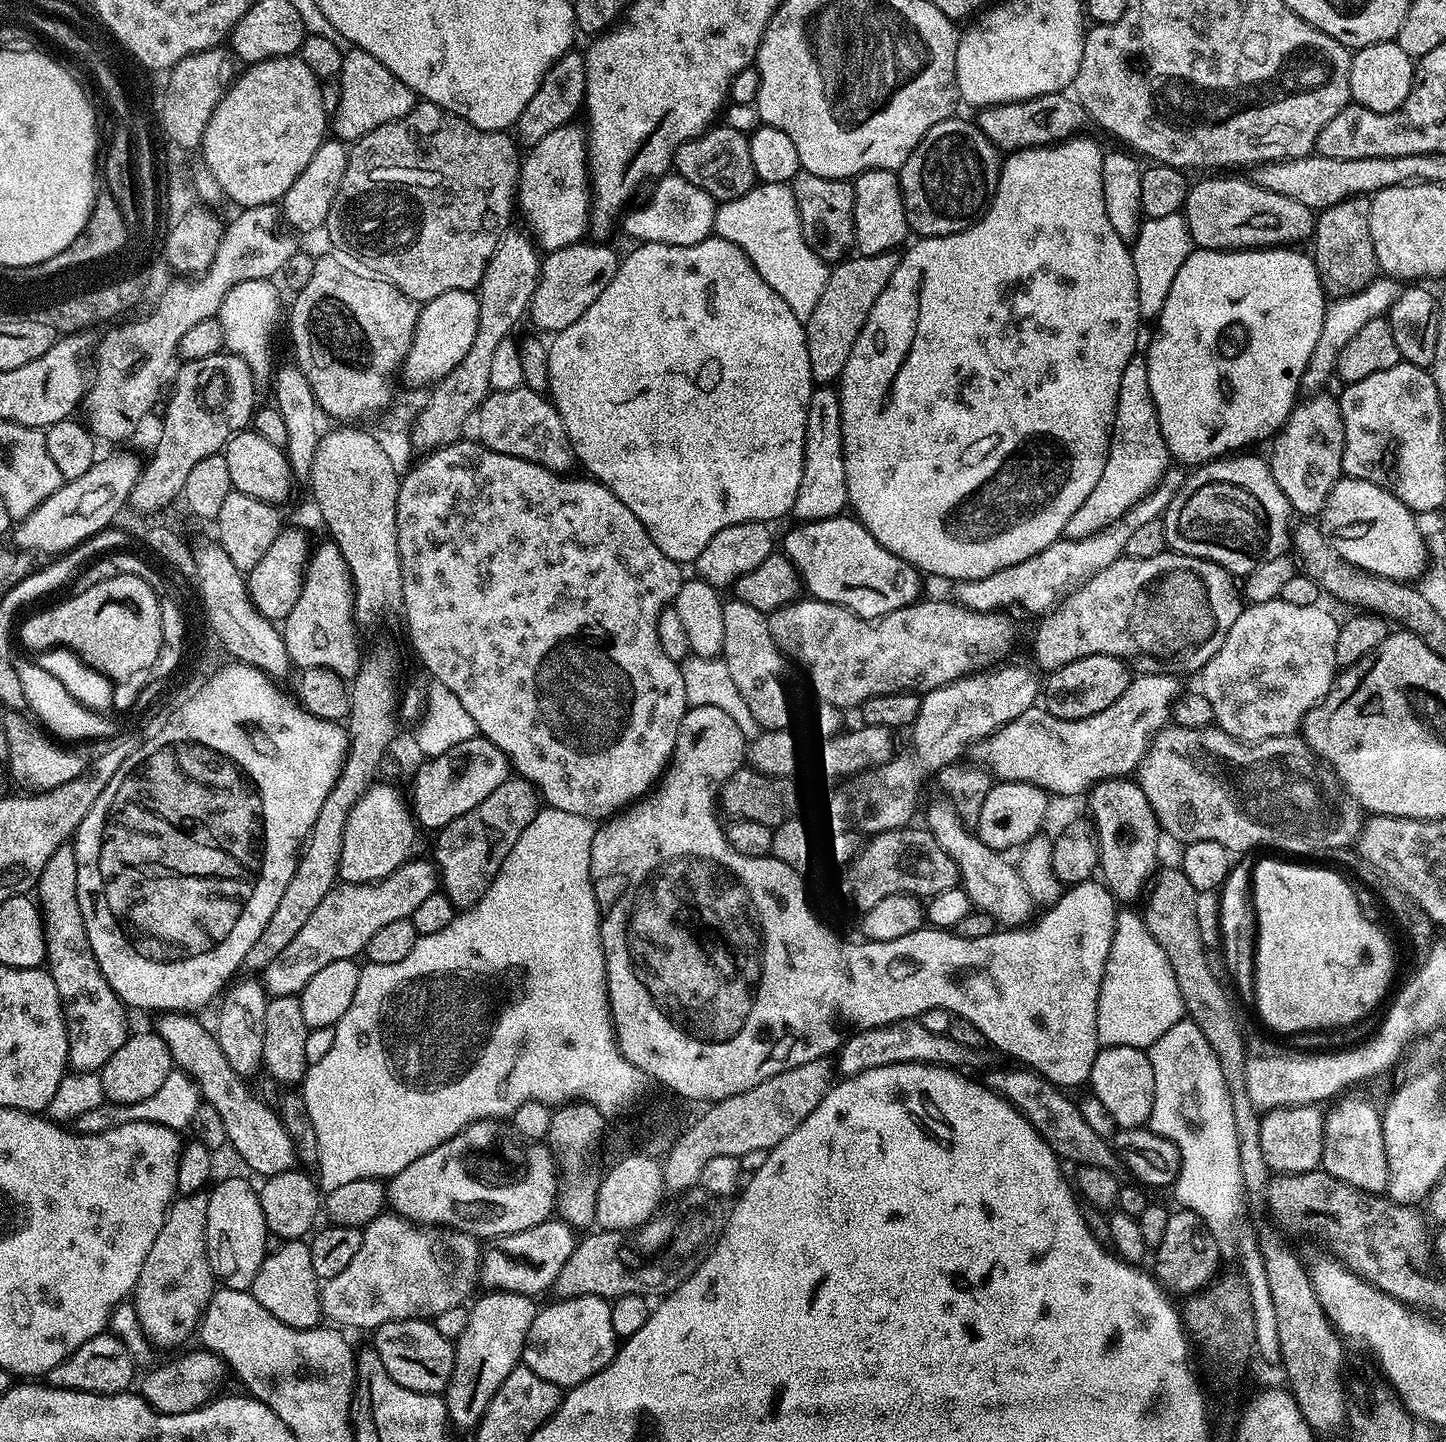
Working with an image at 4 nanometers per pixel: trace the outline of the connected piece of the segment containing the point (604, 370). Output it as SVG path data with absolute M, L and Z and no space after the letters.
M713 234L707 240L690 246L640 242L635 247L636 249L633 250L632 256L626 257L625 260L623 257L617 263L616 273L610 282L610 286L606 286L606 290L602 290L602 294L598 294L598 299L590 306L590 310L586 310L586 314L582 314L582 318L578 318L578 322L566 326L566 330L555 333L551 337L548 344L548 392L552 403L555 404L558 414L562 418L562 422L566 426L566 434L572 442L572 452L576 456L579 467L584 467L588 471L585 473L591 479L605 484L626 505L634 514L634 518L638 518L638 522L644 524L644 528L652 536L654 546L658 546L658 550L662 550L662 554L666 554L666 558L675 560L681 566L687 566L687 564L691 565L696 561L698 554L702 554L702 550L706 550L706 542L710 542L710 538L714 538L714 534L718 534L718 530L726 530L726 526L734 526L751 520L773 522L772 520L778 519L779 516L785 515L787 517L791 513L794 498L798 494L798 486L802 482L806 414L808 413L808 403L812 397L814 387L814 381L810 374L810 354L806 350L806 338L804 337L802 321L794 314L794 310L790 310L790 306L786 306L786 302L782 302L782 298L778 298L778 294L774 294L774 290L770 290L770 286L766 286L766 278L762 278L762 274L758 274L758 270L754 270L750 258L746 256L742 249L734 246L734 242L726 242Z

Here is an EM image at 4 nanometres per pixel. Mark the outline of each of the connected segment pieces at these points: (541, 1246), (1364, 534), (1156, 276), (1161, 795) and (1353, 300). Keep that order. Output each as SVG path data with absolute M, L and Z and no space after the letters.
M549 1218L543 1220L538 1226L530 1226L530 1230L522 1230L509 1236L499 1237L493 1243L496 1244L493 1248L485 1247L483 1249L480 1258L479 1283L485 1284L483 1287L488 1290L517 1292L523 1296L539 1297L539 1292L544 1292L547 1288L549 1291L553 1287L558 1276L558 1270L562 1270L562 1266L566 1264L566 1258L570 1258L570 1254L576 1249L577 1243L577 1233L559 1218Z
M1341 478L1318 514L1318 527L1342 561L1391 580L1412 582L1426 568L1424 540L1412 516L1413 509L1401 502L1395 492L1365 480Z
M1180 212L1166 214L1166 218L1147 218L1141 223L1140 232L1131 245L1134 278L1138 282L1138 310L1141 317L1159 317L1166 294L1174 282L1174 274L1186 262L1192 251L1192 235Z
M1175 722L1169 723L1160 729L1152 737L1149 746L1144 751L1144 756L1140 759L1138 769L1138 783L1142 794L1150 802L1150 806L1156 815L1156 821L1160 823L1161 829L1168 832L1174 839L1180 840L1184 844L1194 842L1222 842L1222 846L1229 848L1234 854L1248 854L1251 848L1281 848L1284 852L1328 852L1331 848L1344 848L1347 844L1355 845L1360 835L1360 829L1364 826L1365 813L1359 804L1344 791L1343 787L1335 783L1328 784L1324 788L1324 800L1328 805L1324 808L1324 800L1320 797L1320 788L1316 785L1316 764L1317 757L1304 739L1299 735L1275 736L1265 740L1252 743L1235 740L1230 734L1226 734L1222 729L1215 726L1203 728L1187 728Z
M1377 278L1371 280L1363 290L1353 296L1341 296L1333 299L1324 310L1324 325L1322 334L1318 334L1318 346L1314 346L1314 354L1310 354L1310 362L1304 371L1303 383L1324 384L1328 379L1333 379L1336 370L1336 355L1346 346L1350 340L1366 324L1374 318L1384 316L1392 307L1393 300L1398 295L1398 284L1392 278Z

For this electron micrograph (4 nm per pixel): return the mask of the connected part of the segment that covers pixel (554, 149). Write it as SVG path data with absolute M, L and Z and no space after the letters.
M567 124L551 131L541 142L534 144L523 157L520 167L519 182L517 184L516 206L518 214L526 219L527 233L538 236L537 245L546 252L562 249L567 245L577 243L588 227L590 218L590 194L588 191L587 175L587 147L583 131Z

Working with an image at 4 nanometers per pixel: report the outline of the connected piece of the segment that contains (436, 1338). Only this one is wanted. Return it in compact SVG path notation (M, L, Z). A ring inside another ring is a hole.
M431 1319L391 1320L378 1326L371 1333L371 1347L375 1348L382 1366L386 1366L386 1374L398 1382L398 1386L406 1386L406 1390L440 1394L447 1389L456 1350L453 1341L442 1338L438 1334L435 1323Z

